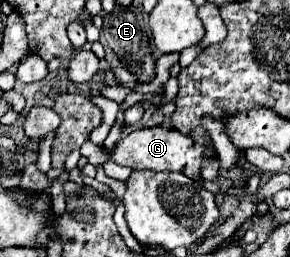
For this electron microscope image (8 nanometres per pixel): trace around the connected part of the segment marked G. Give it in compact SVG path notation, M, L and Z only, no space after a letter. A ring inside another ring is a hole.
M144 127L136 129L132 133L126 133L120 143L114 149L114 155L108 155L108 151L100 151L90 140L83 143L80 147L80 153L86 157L88 163L94 166L102 165L106 161L114 161L132 169L154 169L154 171L182 171L184 169L184 155L186 151L194 145L194 139L190 135L180 133L178 129L170 127Z

